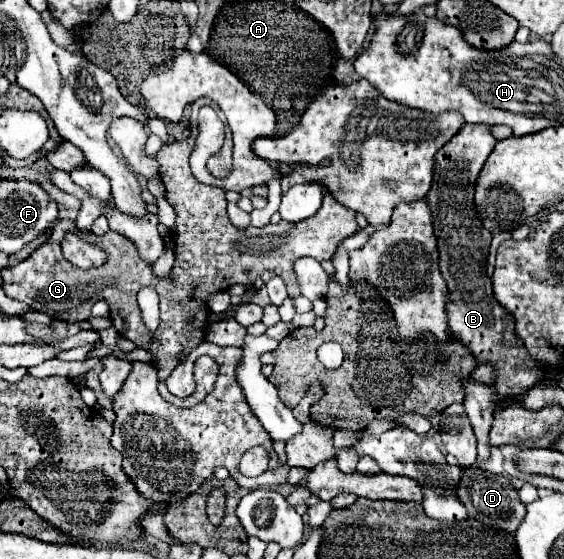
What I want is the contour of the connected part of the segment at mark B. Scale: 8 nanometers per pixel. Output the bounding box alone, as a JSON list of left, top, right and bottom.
[426,124,542,406]

